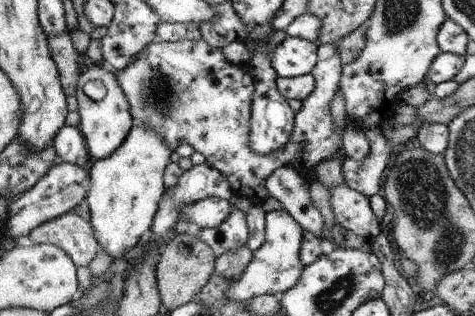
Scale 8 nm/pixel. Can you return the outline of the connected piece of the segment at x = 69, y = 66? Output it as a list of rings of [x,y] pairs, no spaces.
[[[61,32],[57,36],[48,36],[55,61],[59,66],[62,88],[68,96],[77,94],[77,80],[79,79],[79,55],[73,48],[69,32]]]

